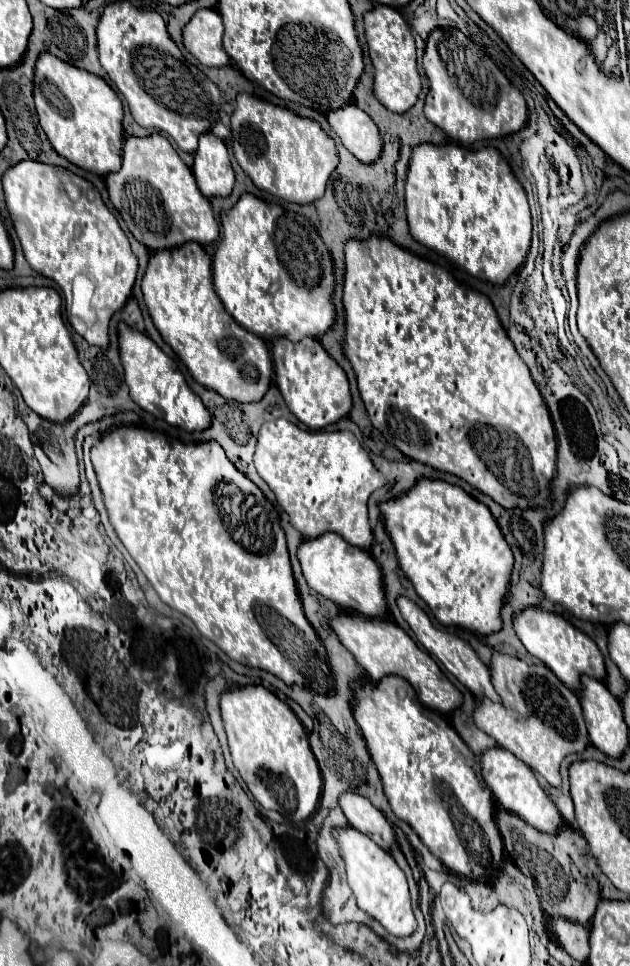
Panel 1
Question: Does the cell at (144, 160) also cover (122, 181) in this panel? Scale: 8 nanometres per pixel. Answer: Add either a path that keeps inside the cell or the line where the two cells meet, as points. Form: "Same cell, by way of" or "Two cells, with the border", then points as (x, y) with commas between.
Same cell, by way of (130, 168)

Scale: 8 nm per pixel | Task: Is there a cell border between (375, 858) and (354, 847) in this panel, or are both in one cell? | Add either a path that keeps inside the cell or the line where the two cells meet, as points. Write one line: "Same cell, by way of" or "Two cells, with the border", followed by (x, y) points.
Same cell, by way of (374, 864)

